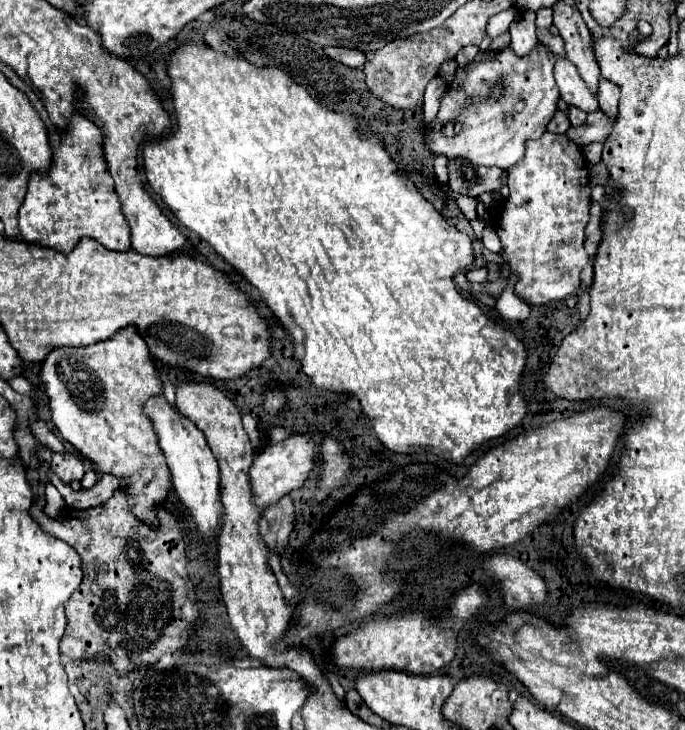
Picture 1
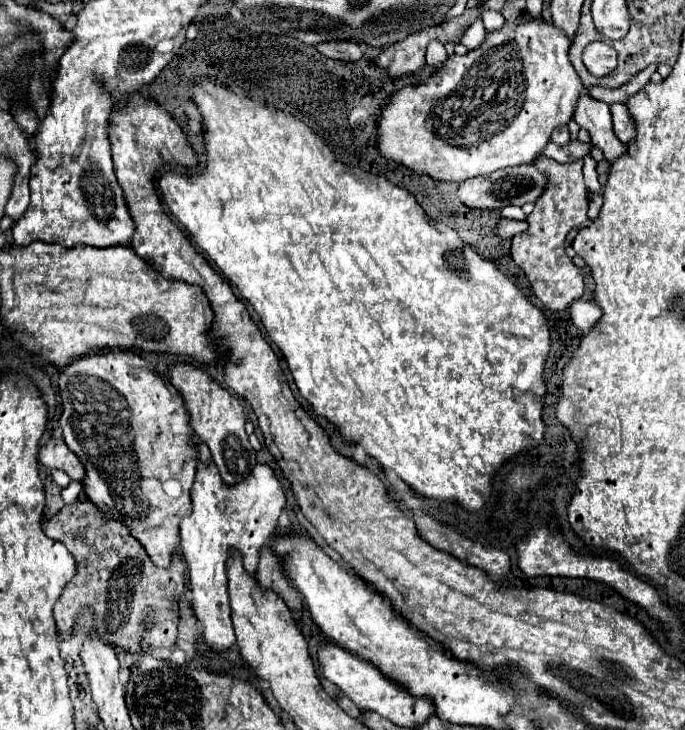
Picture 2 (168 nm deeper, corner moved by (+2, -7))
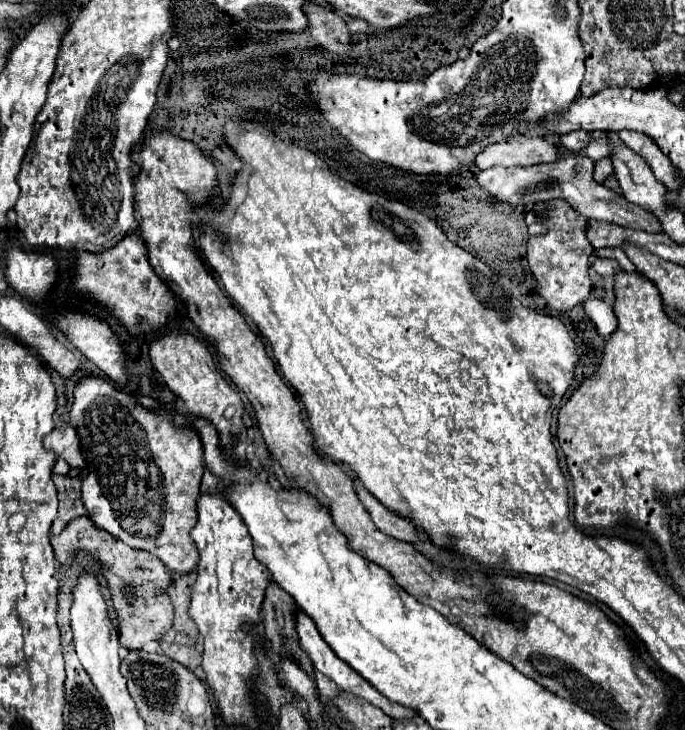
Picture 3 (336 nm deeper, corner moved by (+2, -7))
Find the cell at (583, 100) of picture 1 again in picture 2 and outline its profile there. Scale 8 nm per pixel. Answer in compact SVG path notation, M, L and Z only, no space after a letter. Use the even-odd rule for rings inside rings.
M581 95L573 119L579 123L579 127L591 133L591 143L603 151L607 161L613 163L627 153L625 143L621 143L613 133L609 105L595 101L589 95Z

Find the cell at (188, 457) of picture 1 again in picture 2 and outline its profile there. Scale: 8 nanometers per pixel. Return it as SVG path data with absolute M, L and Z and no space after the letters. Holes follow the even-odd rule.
M199 461L191 501L193 513L181 523L181 551L191 579L191 611L201 623L205 643L215 651L227 651L235 643L227 593L229 553L241 553L245 571L249 575L257 573L259 551L277 529L277 519L285 509L285 493L269 465L257 465L243 483L225 487L217 467Z

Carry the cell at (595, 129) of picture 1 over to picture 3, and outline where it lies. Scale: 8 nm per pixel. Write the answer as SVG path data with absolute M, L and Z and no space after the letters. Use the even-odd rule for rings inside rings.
M515 135L511 139L493 143L485 147L475 159L479 169L489 169L495 165L515 167L515 165L539 165L555 163L559 159L559 147L541 137Z

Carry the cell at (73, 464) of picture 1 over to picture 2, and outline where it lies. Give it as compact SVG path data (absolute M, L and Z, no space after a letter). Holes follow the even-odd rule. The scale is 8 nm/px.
M53 437L45 445L41 445L39 463L65 471L73 481L83 481L85 469L81 465L81 461L77 459L77 455L65 445L65 441L61 437L59 439Z

